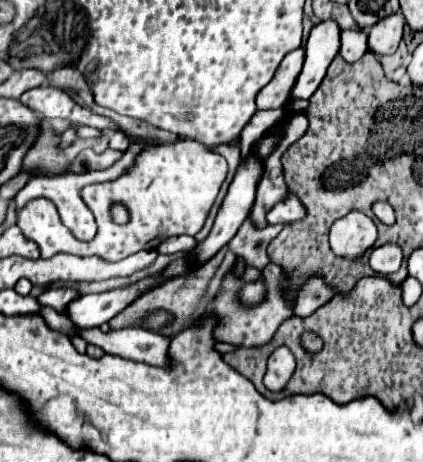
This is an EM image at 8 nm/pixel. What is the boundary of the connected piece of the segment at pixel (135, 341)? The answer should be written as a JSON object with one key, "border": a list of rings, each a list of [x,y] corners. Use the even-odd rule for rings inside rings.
{"border":[[[77,328],[77,336],[81,336],[87,344],[103,348],[105,354],[121,356],[125,360],[145,362],[153,366],[167,366],[169,364],[169,338],[139,330],[139,328],[125,328],[125,330],[111,330],[101,332],[99,328],[93,330],[81,330]]]}

